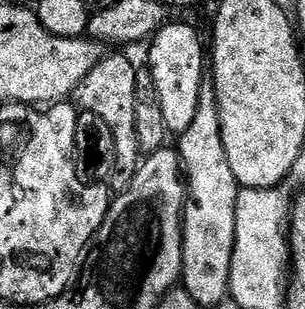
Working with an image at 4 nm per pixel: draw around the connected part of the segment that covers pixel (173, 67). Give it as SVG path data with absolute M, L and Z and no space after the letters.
M172 22L162 26L153 35L147 69L153 78L169 134L180 136L187 128L191 128L199 112L201 87L207 82L207 46L201 43L195 27L185 22Z

